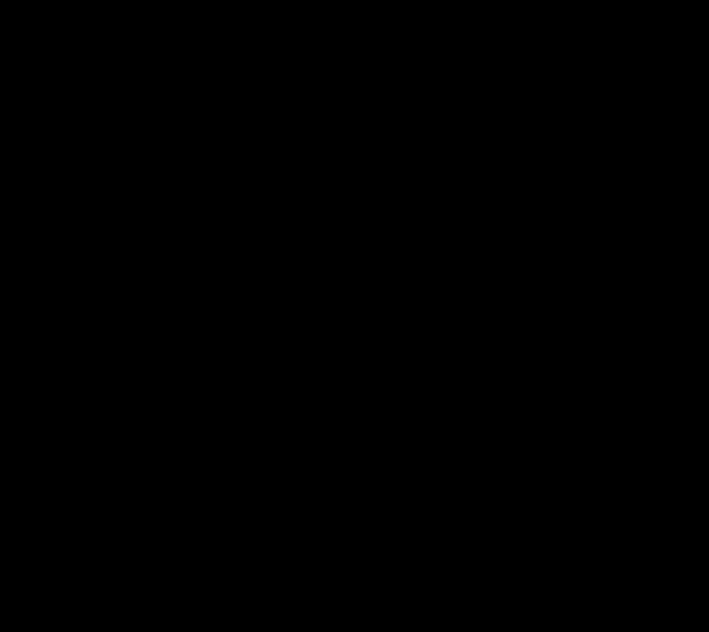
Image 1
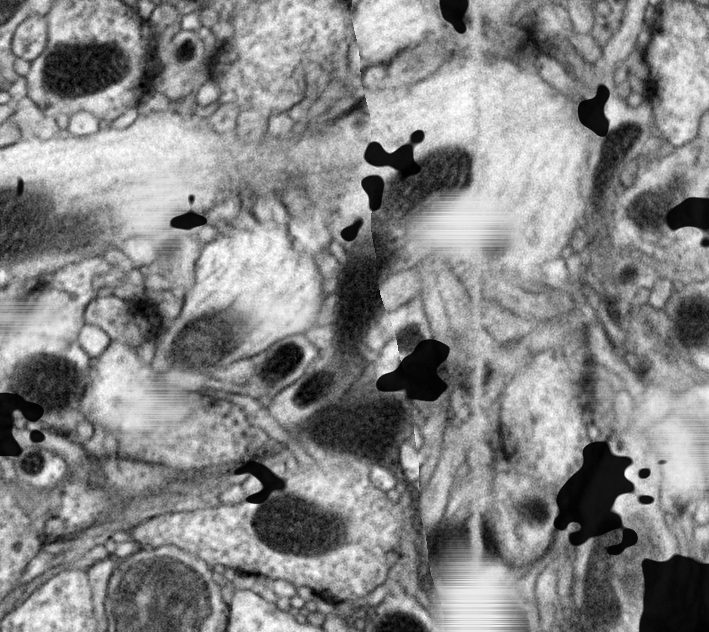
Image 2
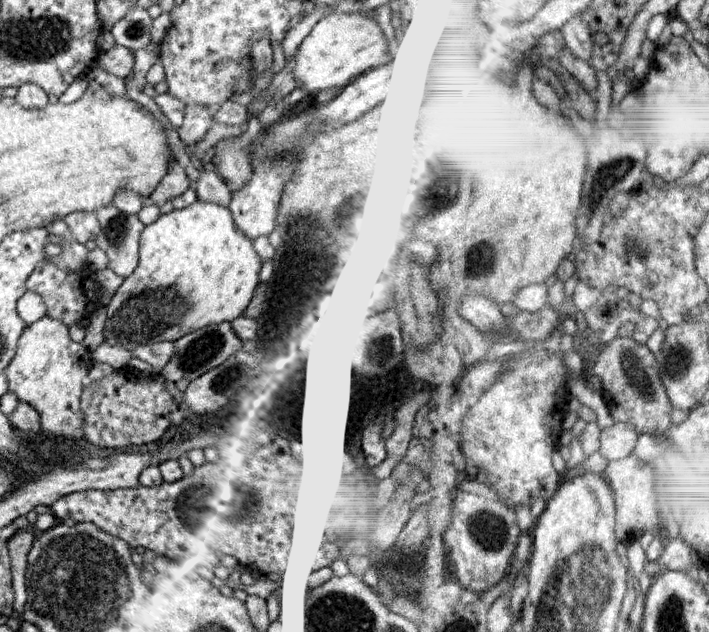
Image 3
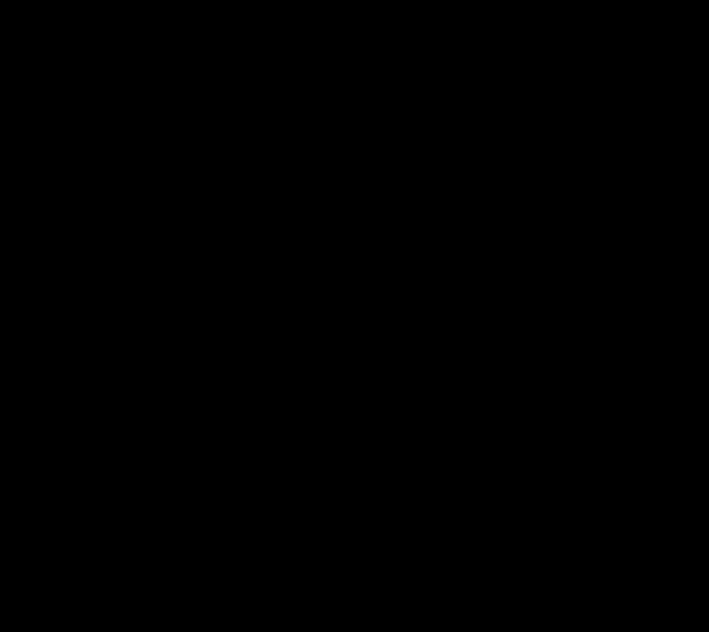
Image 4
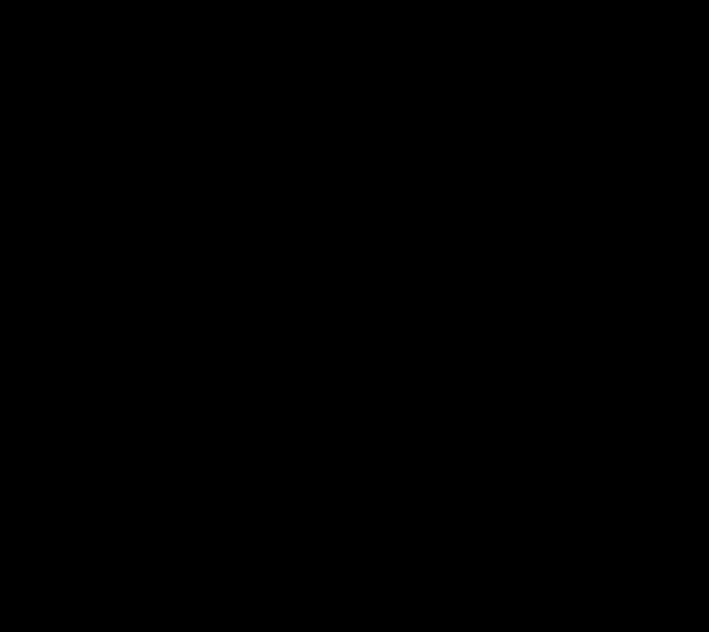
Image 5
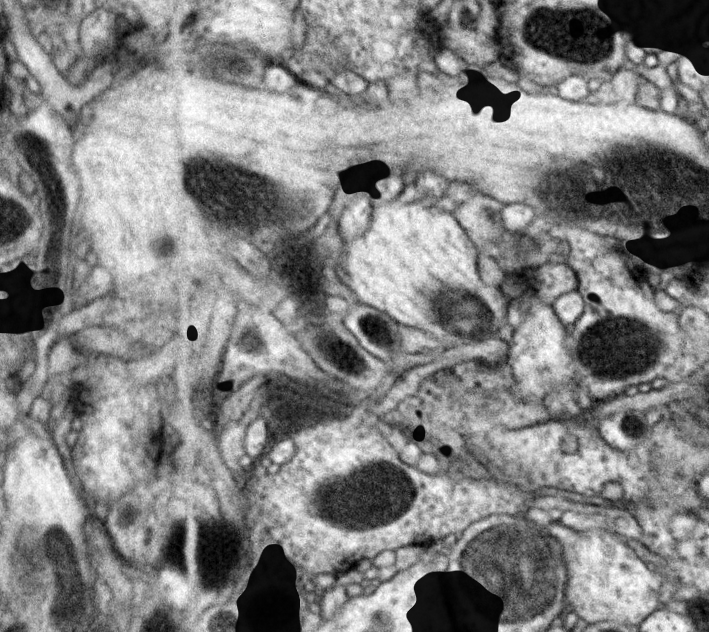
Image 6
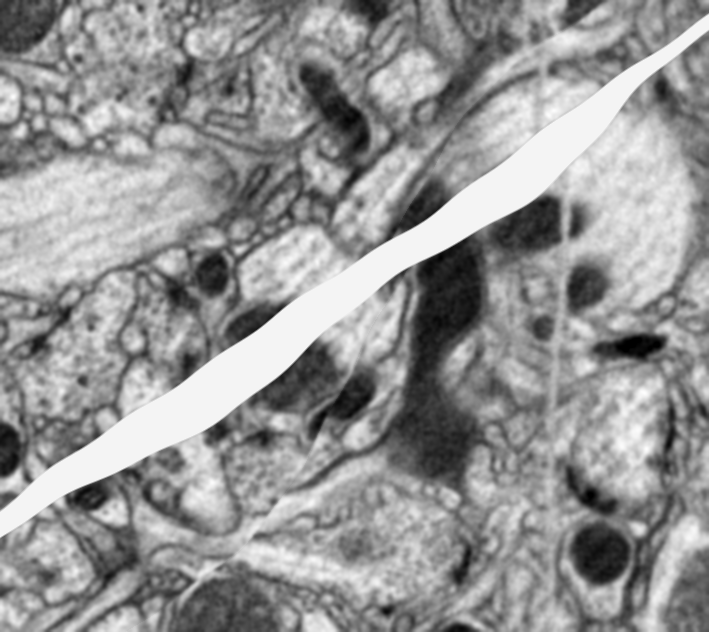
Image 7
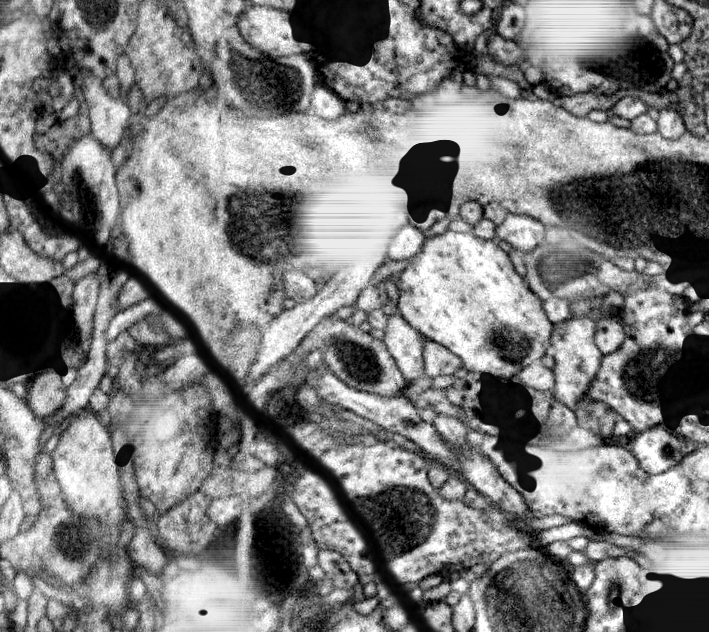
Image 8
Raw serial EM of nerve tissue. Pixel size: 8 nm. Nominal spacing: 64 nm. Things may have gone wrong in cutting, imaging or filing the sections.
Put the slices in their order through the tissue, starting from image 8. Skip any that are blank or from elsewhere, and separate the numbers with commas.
8, 6, 2, 3, 7

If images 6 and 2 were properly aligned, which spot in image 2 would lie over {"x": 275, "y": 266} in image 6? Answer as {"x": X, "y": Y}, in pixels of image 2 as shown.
{"x": 383, "y": 265}

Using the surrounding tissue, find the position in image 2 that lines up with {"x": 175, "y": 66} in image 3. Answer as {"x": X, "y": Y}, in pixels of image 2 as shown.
{"x": 225, "y": 85}

